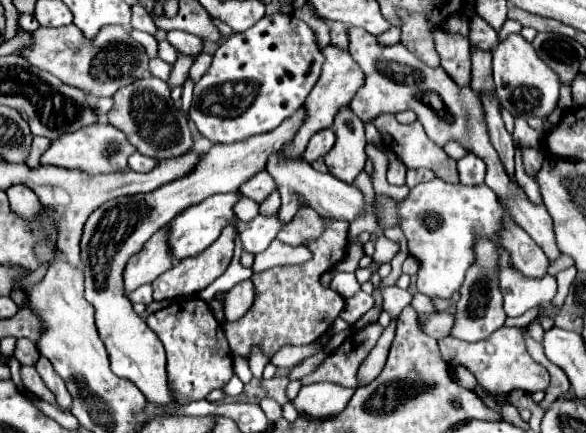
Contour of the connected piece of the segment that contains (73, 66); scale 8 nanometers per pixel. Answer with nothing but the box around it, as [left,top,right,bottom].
[20,25,148,97]

